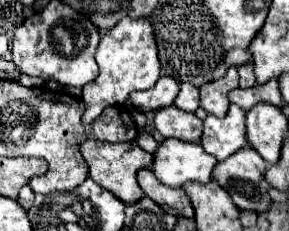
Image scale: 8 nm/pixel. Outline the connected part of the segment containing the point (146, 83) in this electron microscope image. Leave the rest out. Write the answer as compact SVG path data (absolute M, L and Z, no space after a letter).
M124 17L112 27L98 43L96 63L100 65L100 75L82 87L82 101L86 111L82 115L82 123L90 125L106 107L124 105L128 95L138 89L150 89L160 77L160 61L154 31L148 19L130 19Z

